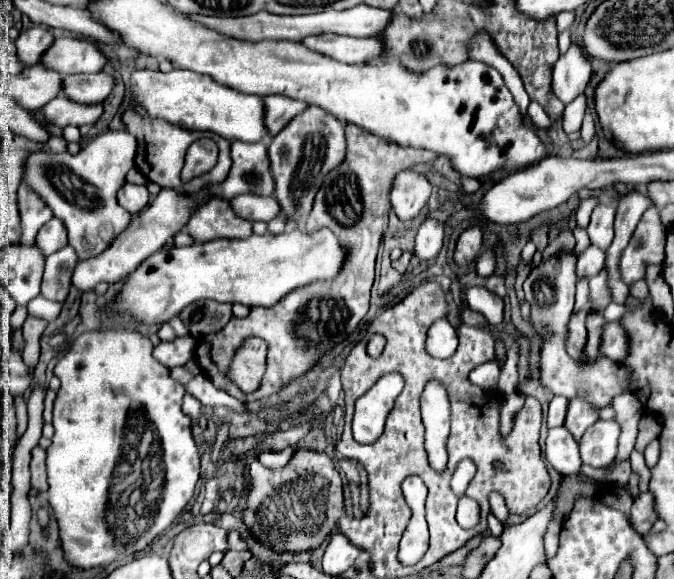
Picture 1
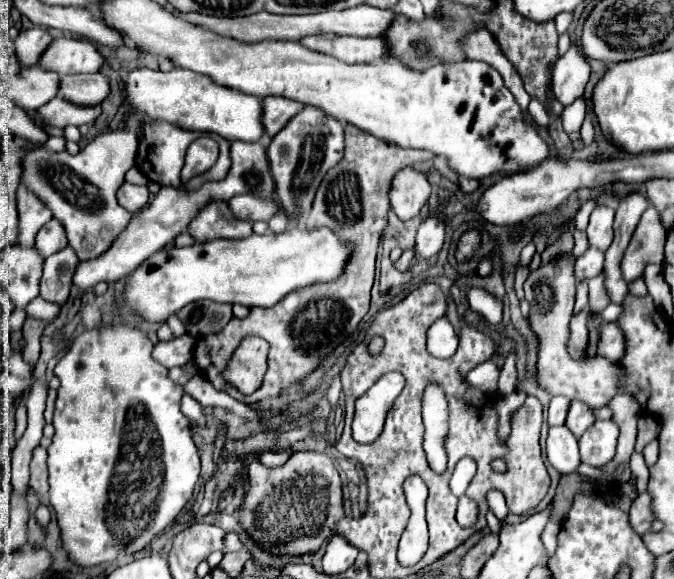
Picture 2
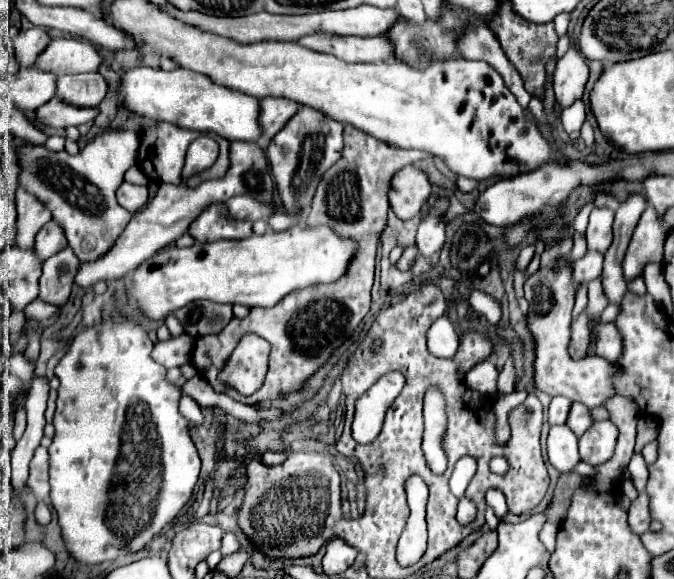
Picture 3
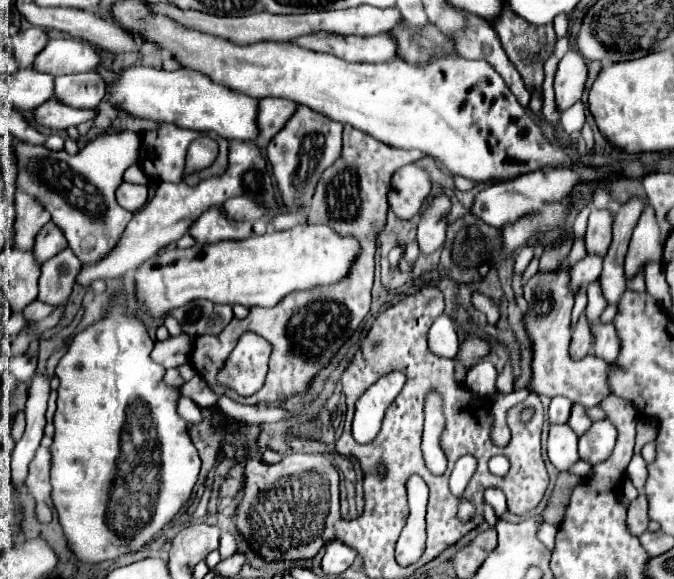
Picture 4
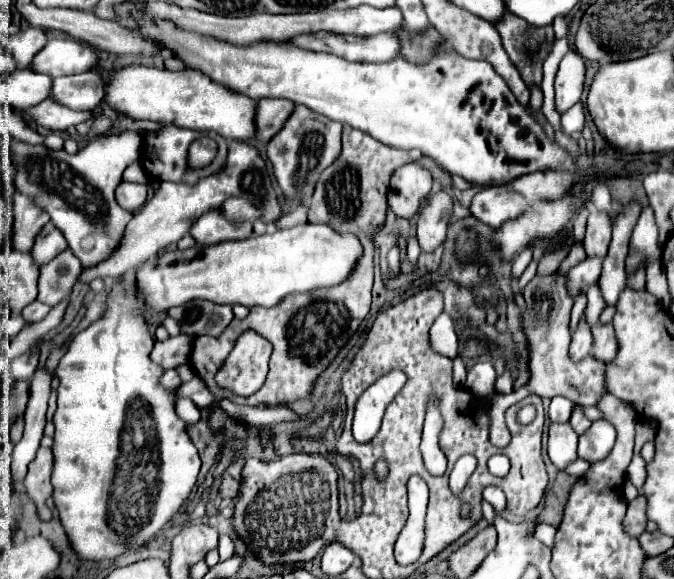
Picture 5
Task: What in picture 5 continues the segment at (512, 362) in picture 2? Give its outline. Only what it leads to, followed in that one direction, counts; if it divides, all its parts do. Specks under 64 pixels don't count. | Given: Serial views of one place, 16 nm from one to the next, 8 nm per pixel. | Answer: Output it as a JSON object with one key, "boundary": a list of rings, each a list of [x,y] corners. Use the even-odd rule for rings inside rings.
{"boundary":[[[506,368],[504,374],[496,380],[494,390],[496,390],[498,394],[508,394],[508,392],[512,390],[512,376],[510,376],[510,370],[508,370],[508,368]]]}

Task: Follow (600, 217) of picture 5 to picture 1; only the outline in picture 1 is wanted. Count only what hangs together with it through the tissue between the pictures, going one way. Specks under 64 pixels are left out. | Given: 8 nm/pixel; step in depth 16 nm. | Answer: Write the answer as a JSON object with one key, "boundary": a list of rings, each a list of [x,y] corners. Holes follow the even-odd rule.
{"boundary":[[[598,204],[594,208],[590,224],[586,228],[592,246],[598,246],[600,250],[608,250],[608,246],[612,244],[612,238],[614,238],[614,230],[612,230],[614,214],[616,214],[616,208],[610,204]]]}

